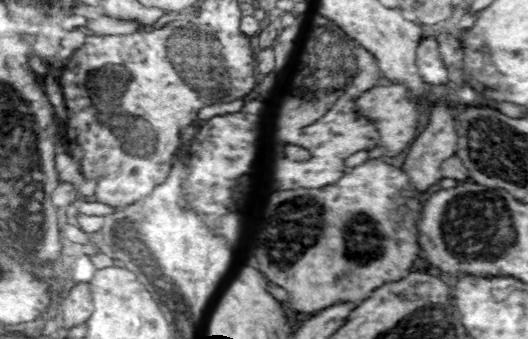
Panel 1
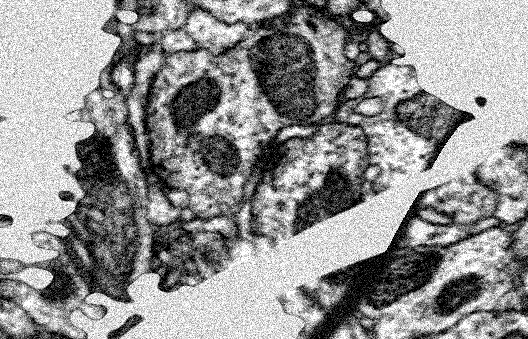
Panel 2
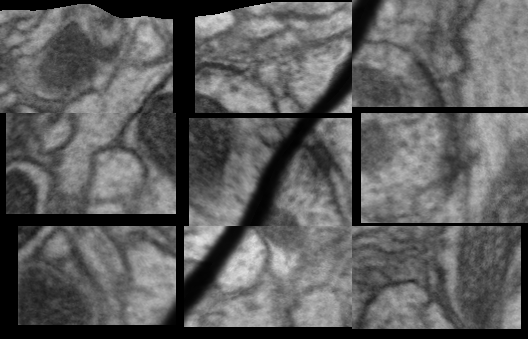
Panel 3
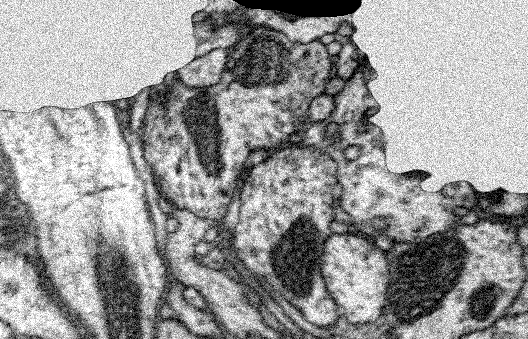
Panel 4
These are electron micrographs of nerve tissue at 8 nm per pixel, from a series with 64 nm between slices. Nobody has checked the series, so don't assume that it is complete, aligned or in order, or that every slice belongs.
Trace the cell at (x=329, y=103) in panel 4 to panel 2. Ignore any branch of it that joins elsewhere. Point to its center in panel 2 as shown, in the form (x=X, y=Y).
(x=358, y=86)

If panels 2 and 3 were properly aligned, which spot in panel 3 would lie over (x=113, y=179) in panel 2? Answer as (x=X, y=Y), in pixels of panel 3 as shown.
(x=502, y=175)

